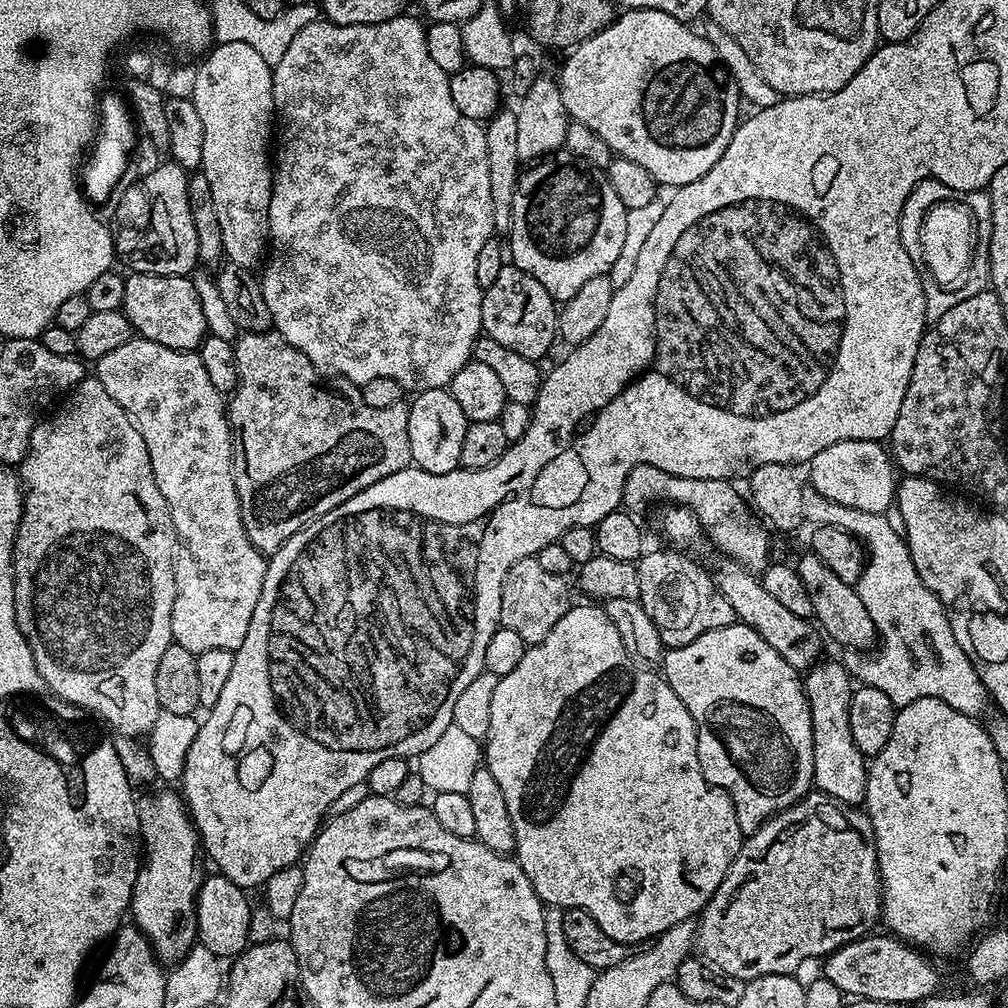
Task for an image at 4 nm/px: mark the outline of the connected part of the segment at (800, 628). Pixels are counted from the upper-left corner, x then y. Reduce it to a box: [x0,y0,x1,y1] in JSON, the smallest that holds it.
[714,562,822,673]

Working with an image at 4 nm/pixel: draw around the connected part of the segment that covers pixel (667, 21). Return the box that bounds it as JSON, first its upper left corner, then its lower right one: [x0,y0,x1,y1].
[558,8,742,190]

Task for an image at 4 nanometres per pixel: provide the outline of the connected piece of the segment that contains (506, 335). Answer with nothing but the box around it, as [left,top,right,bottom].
[482,262,558,361]

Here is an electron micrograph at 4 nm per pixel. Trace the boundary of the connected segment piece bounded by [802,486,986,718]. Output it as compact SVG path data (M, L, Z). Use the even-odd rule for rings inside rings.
M805 486L802 490L802 514L809 525L834 526L846 530L864 545L866 553L864 573L860 575L860 581L854 587L862 598L862 606L866 606L866 614L870 614L876 627L880 656L868 656L872 654L864 650L845 651L842 663L853 681L866 688L882 690L882 694L886 694L886 698L890 698L890 702L897 706L918 702L918 698L938 698L946 702L946 706L954 706L954 710L962 714L973 718L979 717L981 715L979 712L984 708L984 700L986 704L984 684L978 678L970 658L966 658L962 646L958 646L958 638L954 638L954 630L950 630L950 618L946 618L942 602L926 586L926 582L922 582L918 570L914 570L914 558L910 558L907 540L893 531L885 513L854 510L854 506L830 502L822 498L818 490Z

